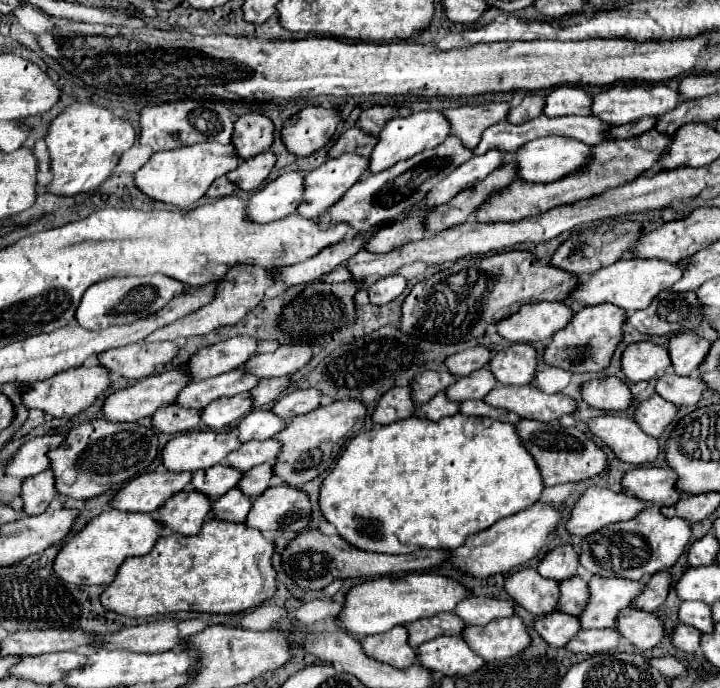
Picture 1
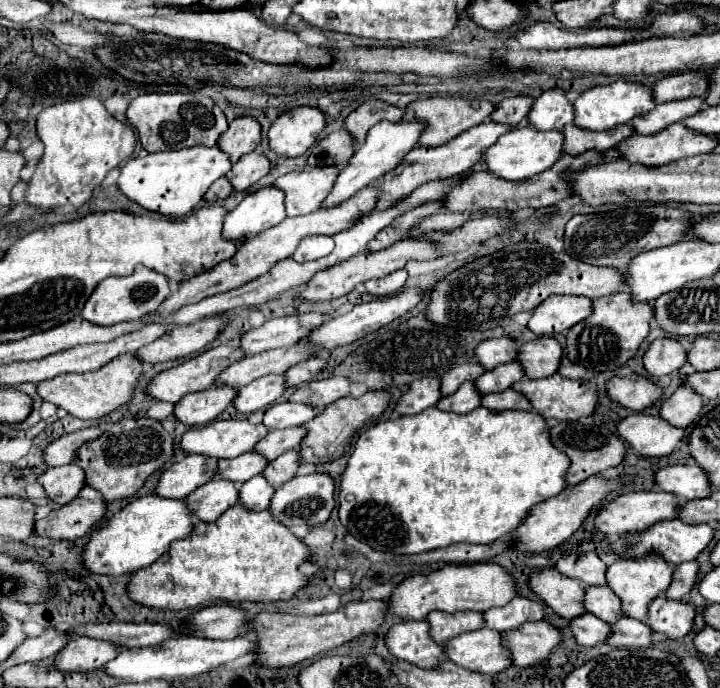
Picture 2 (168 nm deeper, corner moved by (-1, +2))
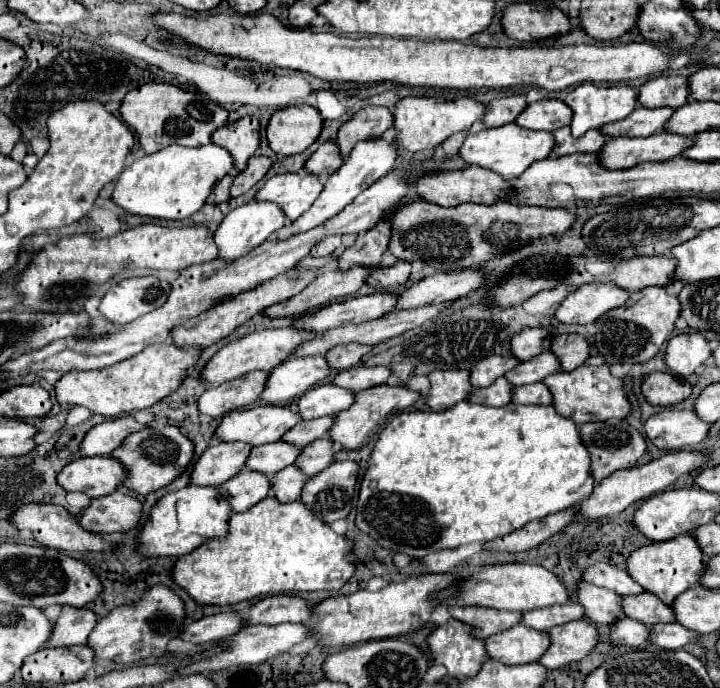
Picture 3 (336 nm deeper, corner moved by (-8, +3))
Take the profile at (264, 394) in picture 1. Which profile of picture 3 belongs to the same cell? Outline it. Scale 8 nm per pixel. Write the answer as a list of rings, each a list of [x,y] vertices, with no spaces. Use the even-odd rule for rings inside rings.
[[[347,343],[347,345],[339,345],[333,347],[327,353],[327,361],[331,363],[331,367],[335,367],[337,371],[355,367],[361,363],[361,359],[373,349],[373,345],[361,345],[361,343]]]

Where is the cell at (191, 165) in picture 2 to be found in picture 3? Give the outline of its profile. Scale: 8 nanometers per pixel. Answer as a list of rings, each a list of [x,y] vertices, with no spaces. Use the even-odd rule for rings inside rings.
[[[213,143],[193,149],[171,145],[153,155],[145,155],[131,167],[125,167],[115,183],[111,201],[133,215],[157,219],[187,219],[203,207],[213,187],[229,171],[233,171],[231,155]]]

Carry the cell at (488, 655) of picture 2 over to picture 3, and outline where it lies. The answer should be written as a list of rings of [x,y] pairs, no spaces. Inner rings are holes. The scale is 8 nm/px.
[[[519,623],[499,635],[491,635],[485,643],[487,651],[491,651],[491,659],[499,659],[507,665],[521,665],[539,661],[549,649],[551,639],[543,631],[535,631]]]

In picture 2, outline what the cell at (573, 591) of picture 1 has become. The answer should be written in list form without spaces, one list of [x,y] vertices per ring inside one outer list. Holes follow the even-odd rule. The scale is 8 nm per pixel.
[[[588,586],[584,588],[584,610],[598,616],[600,620],[612,624],[622,618],[620,612],[620,600],[616,600],[616,594],[608,586]]]

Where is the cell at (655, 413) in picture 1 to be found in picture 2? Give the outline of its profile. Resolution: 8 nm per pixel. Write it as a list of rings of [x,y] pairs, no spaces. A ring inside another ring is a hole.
[[[678,388],[670,398],[660,402],[660,418],[670,426],[686,428],[690,426],[702,408],[702,398],[688,388]]]

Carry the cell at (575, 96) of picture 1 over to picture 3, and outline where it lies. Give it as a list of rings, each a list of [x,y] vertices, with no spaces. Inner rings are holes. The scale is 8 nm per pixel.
[[[541,99],[535,103],[529,103],[523,111],[523,115],[517,115],[515,123],[525,129],[535,131],[553,131],[567,125],[567,119],[571,119],[571,109],[559,101],[559,99]]]

